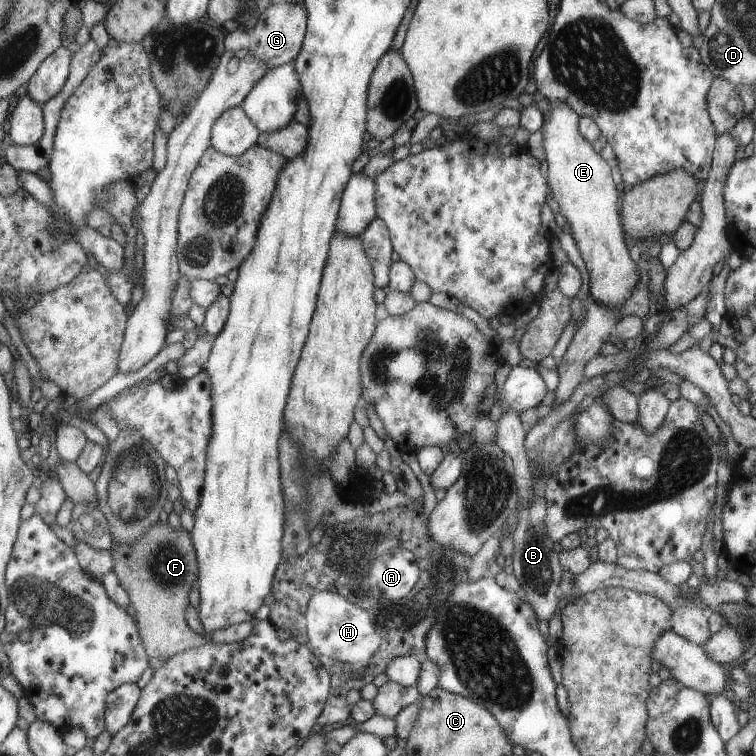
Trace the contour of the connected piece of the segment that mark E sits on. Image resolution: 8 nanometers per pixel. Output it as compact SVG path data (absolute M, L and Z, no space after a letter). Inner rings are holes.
M547 100L549 114L543 116L542 135L547 183L559 213L571 227L571 237L589 275L588 295L609 308L621 306L633 292L639 274L629 258L622 224L619 224L619 198L611 180L609 164L591 148L578 132L579 116L567 102Z

